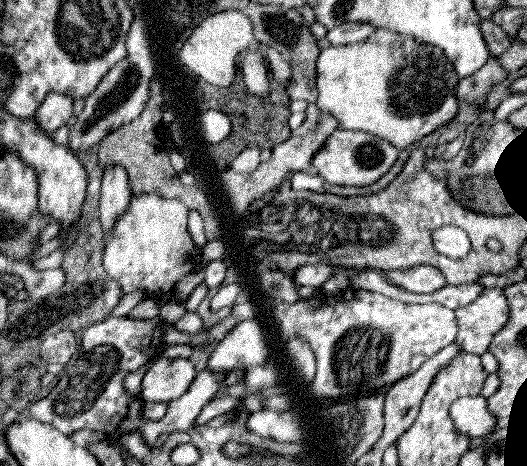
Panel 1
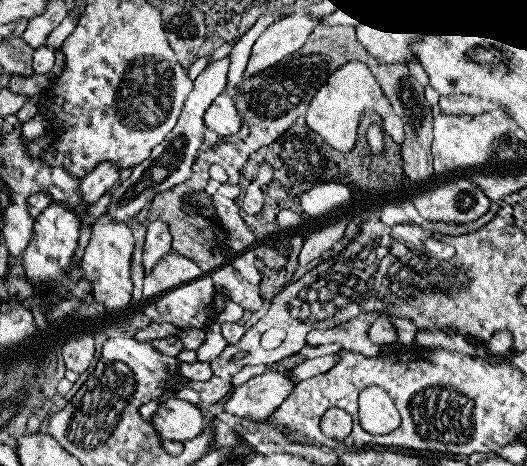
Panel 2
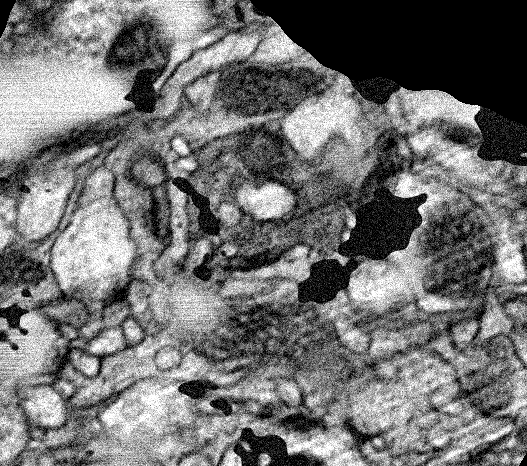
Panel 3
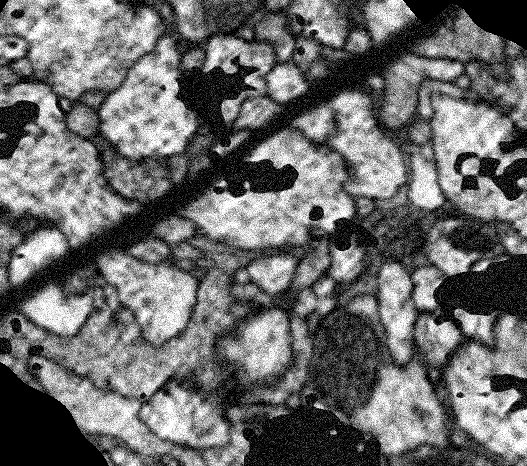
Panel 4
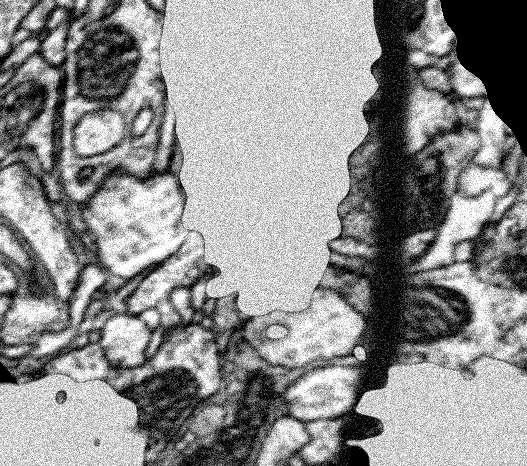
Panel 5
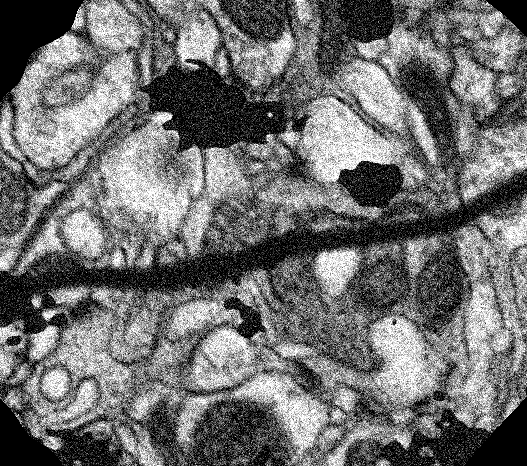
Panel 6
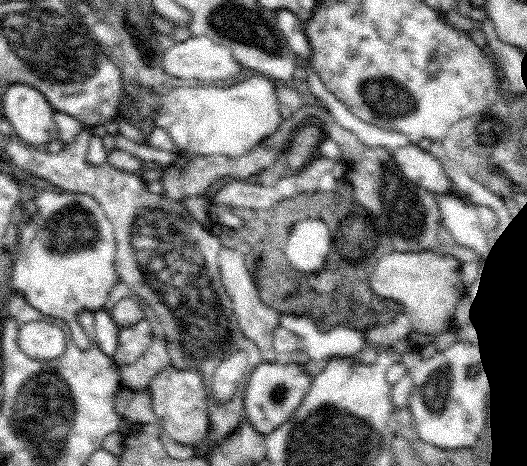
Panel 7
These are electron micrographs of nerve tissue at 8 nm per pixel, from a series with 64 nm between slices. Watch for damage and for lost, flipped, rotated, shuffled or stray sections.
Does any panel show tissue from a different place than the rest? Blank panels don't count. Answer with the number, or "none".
4

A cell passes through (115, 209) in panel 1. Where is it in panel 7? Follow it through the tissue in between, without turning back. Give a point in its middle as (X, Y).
(288, 101)

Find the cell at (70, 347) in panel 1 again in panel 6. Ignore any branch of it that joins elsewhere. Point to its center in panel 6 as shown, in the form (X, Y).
(302, 12)

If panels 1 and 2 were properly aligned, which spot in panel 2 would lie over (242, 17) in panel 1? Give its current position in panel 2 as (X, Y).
(370, 75)

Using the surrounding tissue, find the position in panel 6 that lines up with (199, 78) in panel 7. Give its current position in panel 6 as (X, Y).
(356, 102)

